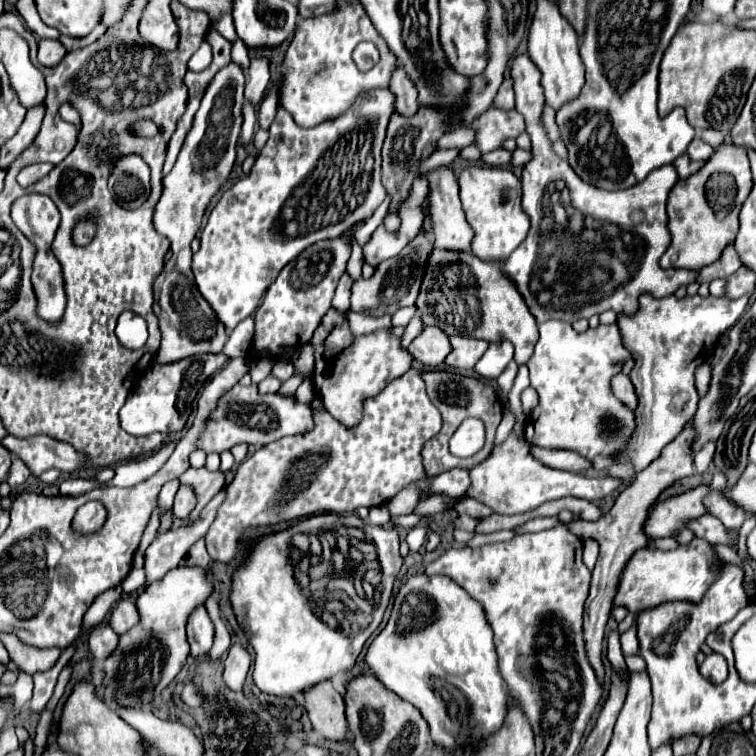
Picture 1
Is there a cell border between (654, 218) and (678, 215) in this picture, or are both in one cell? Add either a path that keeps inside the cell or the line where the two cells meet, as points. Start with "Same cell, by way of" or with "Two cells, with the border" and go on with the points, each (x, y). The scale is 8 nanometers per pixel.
Two cells, with the border (678, 179), (678, 182), (669, 192), (666, 203), (670, 242), (669, 247), (661, 256), (659, 264), (664, 269), (682, 268), (698, 273)

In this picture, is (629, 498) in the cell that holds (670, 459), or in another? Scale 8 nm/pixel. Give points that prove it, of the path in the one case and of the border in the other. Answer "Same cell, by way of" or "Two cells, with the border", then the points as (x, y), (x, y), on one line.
Same cell, by way of (652, 475)

